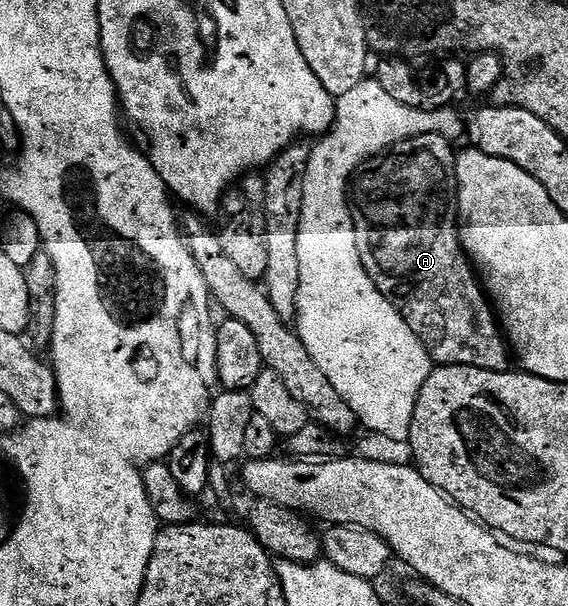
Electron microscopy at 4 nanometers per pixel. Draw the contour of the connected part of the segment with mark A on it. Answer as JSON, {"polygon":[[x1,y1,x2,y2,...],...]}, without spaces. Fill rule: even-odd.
{"polygon":[[420,135,404,139,402,143,396,143,388,154,376,155,368,163,362,163,351,183,355,245,359,245,363,269,367,269,379,293,399,309,415,337,423,341,434,364,508,371,511,367,510,348,494,308,479,282,478,272,461,245,457,155,453,147,454,144,442,135]]}

